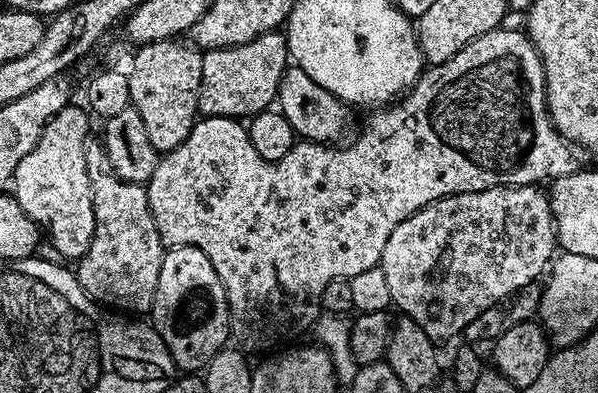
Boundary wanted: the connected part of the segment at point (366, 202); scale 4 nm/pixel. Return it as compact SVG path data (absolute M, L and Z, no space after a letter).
M501 26L481 36L475 36L469 44L462 46L462 50L458 50L458 54L454 54L454 58L425 67L407 95L373 111L376 113L365 122L364 133L357 138L356 144L329 146L300 138L290 150L290 154L286 154L286 158L270 162L262 158L258 150L254 150L247 127L239 119L230 116L205 116L197 119L182 146L159 157L154 174L146 185L154 226L158 226L160 240L168 248L194 246L202 250L206 258L210 258L210 266L218 270L218 278L222 278L222 286L226 290L230 336L235 347L248 354L264 352L283 340L292 340L295 336L302 335L307 328L309 331L322 315L322 290L326 290L330 282L351 280L363 271L379 265L382 250L386 250L386 241L390 239L390 234L394 234L394 226L398 226L398 222L410 218L428 204L433 204L444 196L457 196L463 192L481 192L487 188L506 188L518 184L539 185L544 182L540 180L551 182L577 171L577 149L565 140L548 113L544 67L540 55L536 53L536 47L523 31L515 32L508 27Z

